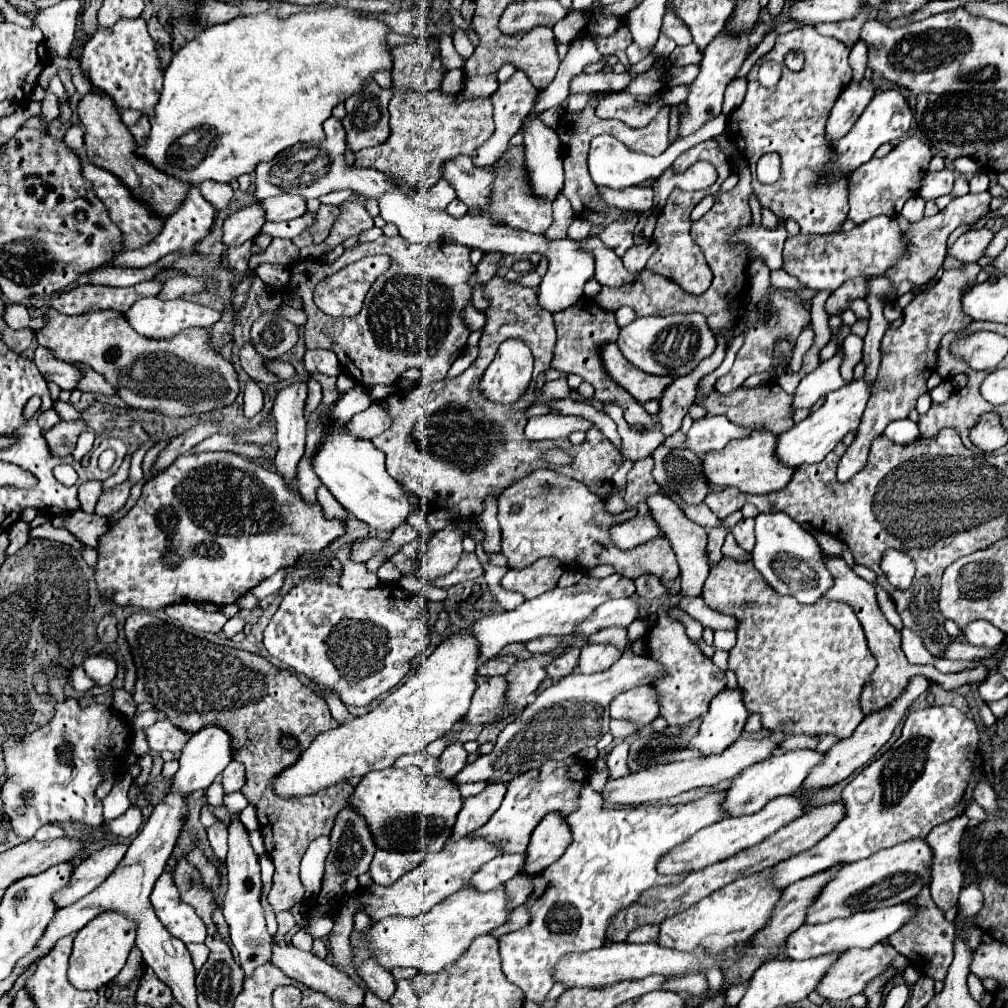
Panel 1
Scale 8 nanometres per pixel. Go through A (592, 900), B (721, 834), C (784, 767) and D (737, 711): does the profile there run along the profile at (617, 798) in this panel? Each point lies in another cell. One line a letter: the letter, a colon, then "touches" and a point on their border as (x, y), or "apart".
A: touches (633, 805)
B: apart
C: touches (752, 764)
D: touches (722, 751)

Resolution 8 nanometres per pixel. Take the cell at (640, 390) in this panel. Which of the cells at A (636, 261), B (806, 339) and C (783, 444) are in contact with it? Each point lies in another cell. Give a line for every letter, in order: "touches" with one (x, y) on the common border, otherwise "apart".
A: apart
B: apart
C: apart

